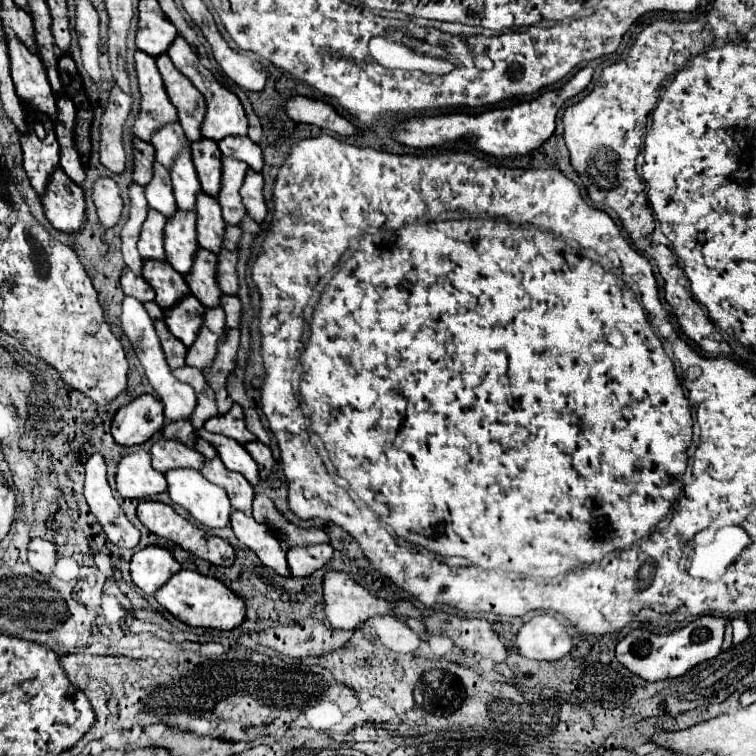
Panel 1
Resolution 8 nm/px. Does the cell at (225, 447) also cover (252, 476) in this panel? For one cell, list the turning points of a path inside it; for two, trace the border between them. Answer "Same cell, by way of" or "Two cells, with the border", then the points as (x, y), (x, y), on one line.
Same cell, by way of (241, 459)

